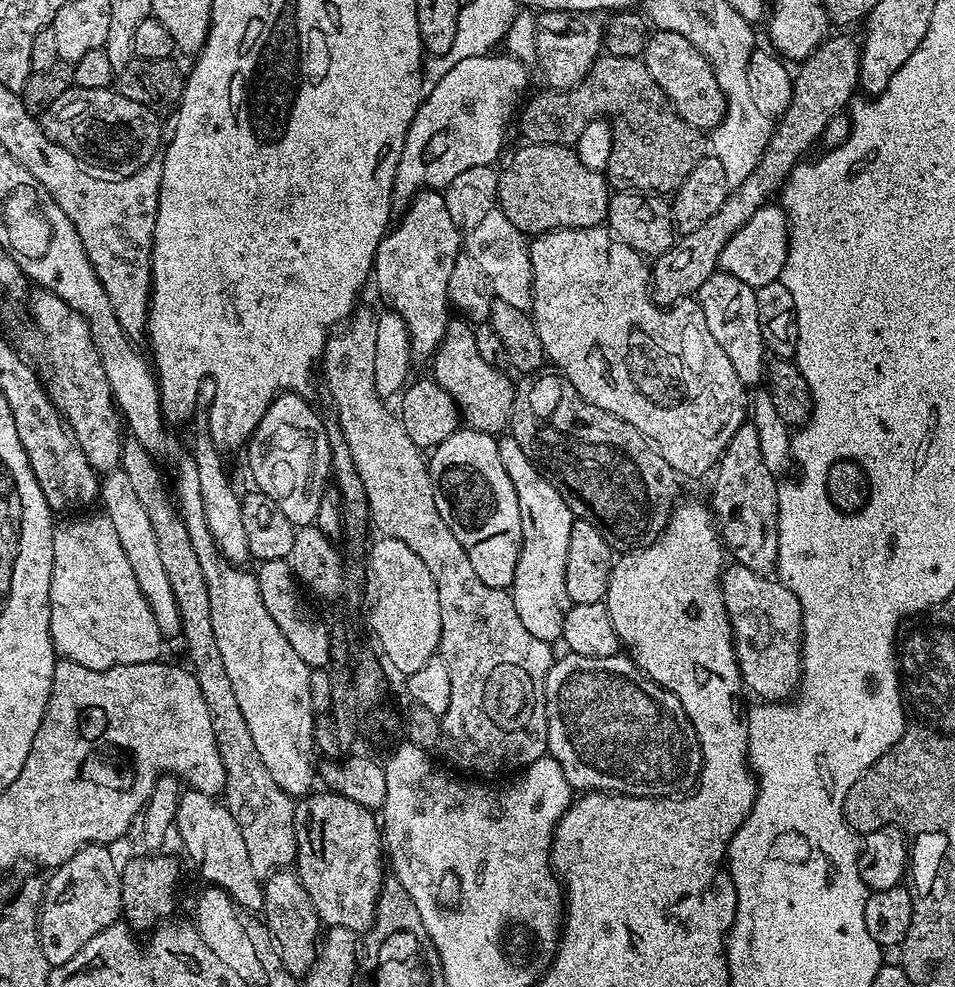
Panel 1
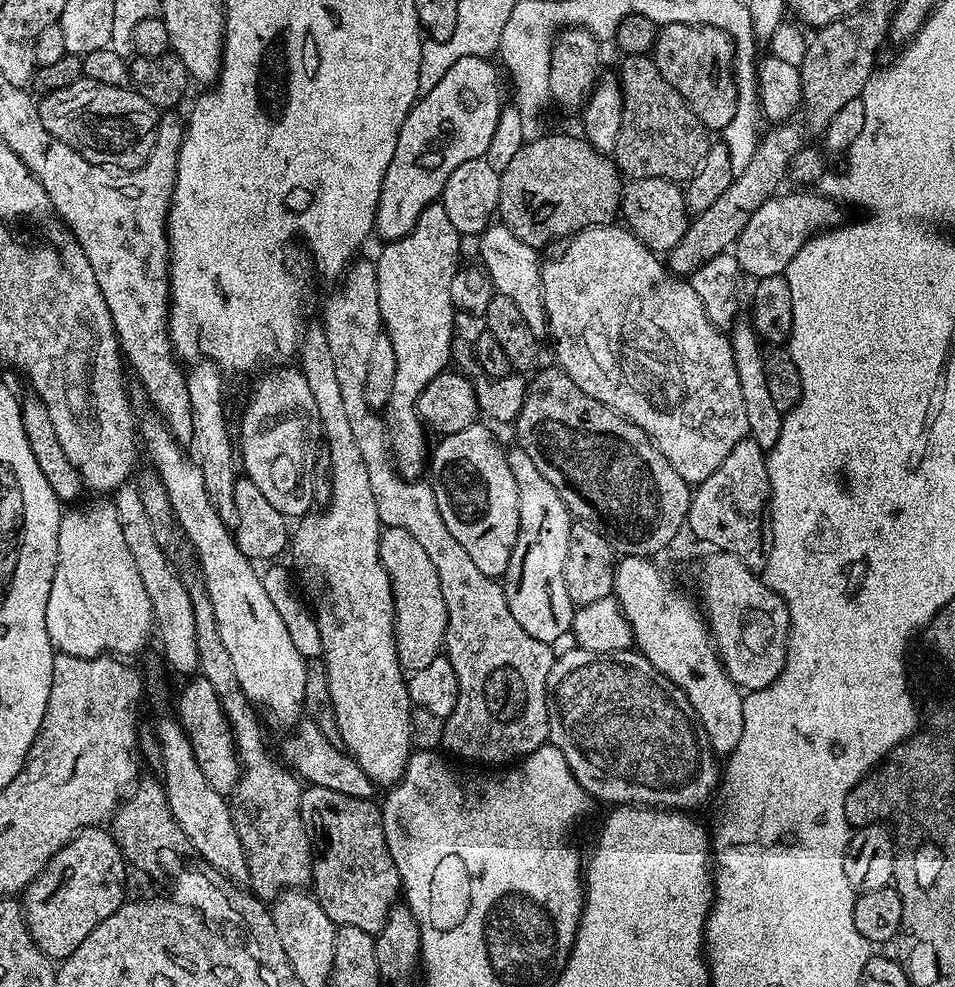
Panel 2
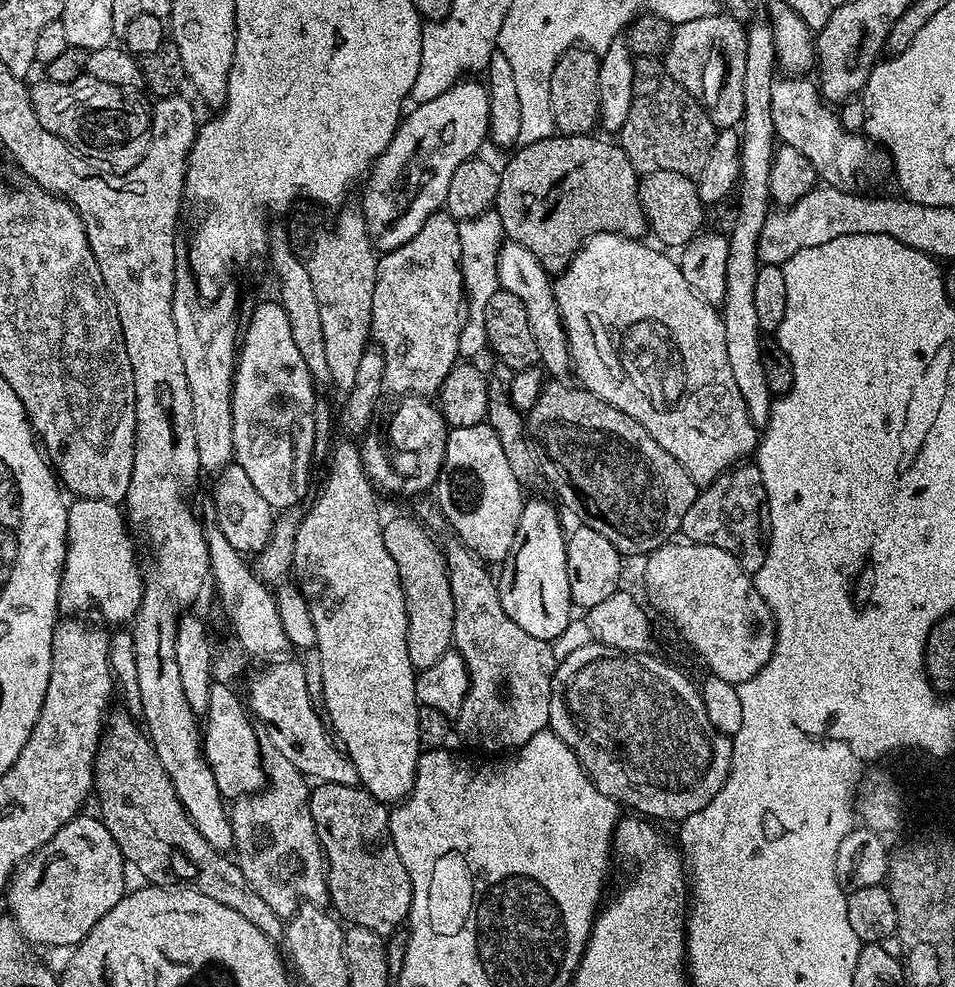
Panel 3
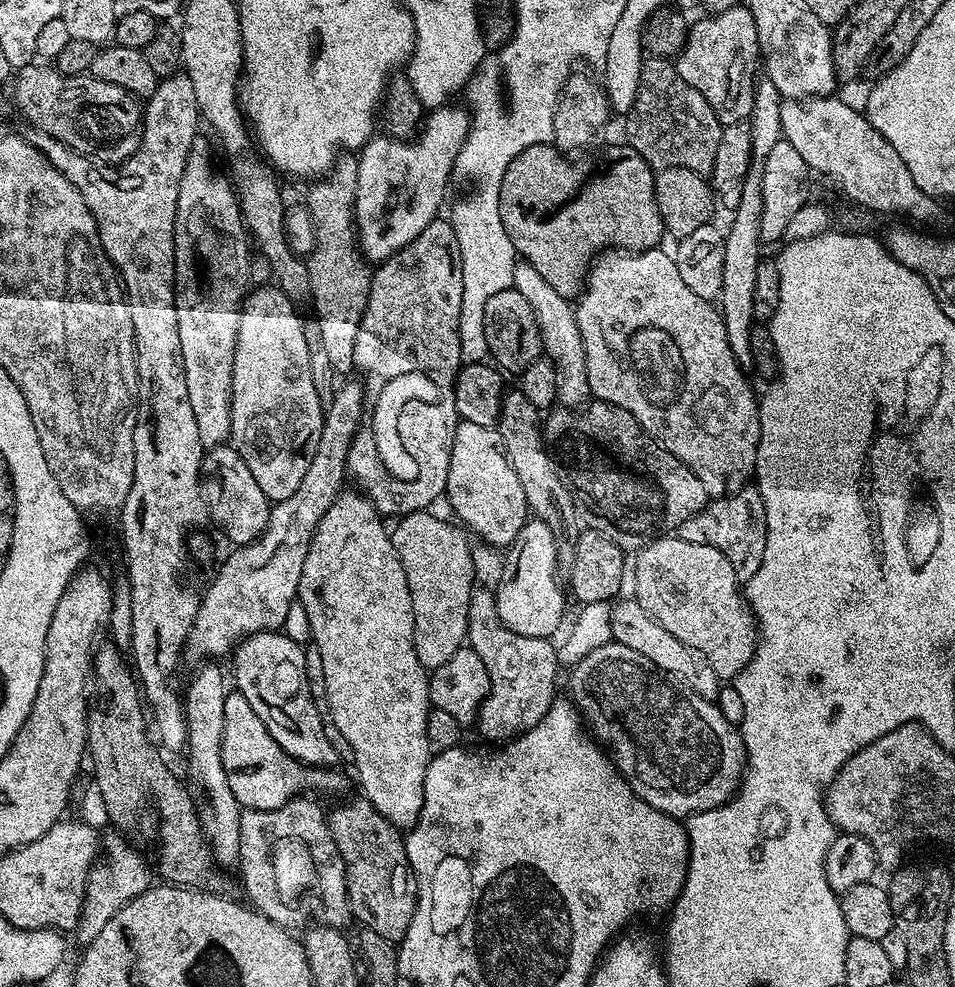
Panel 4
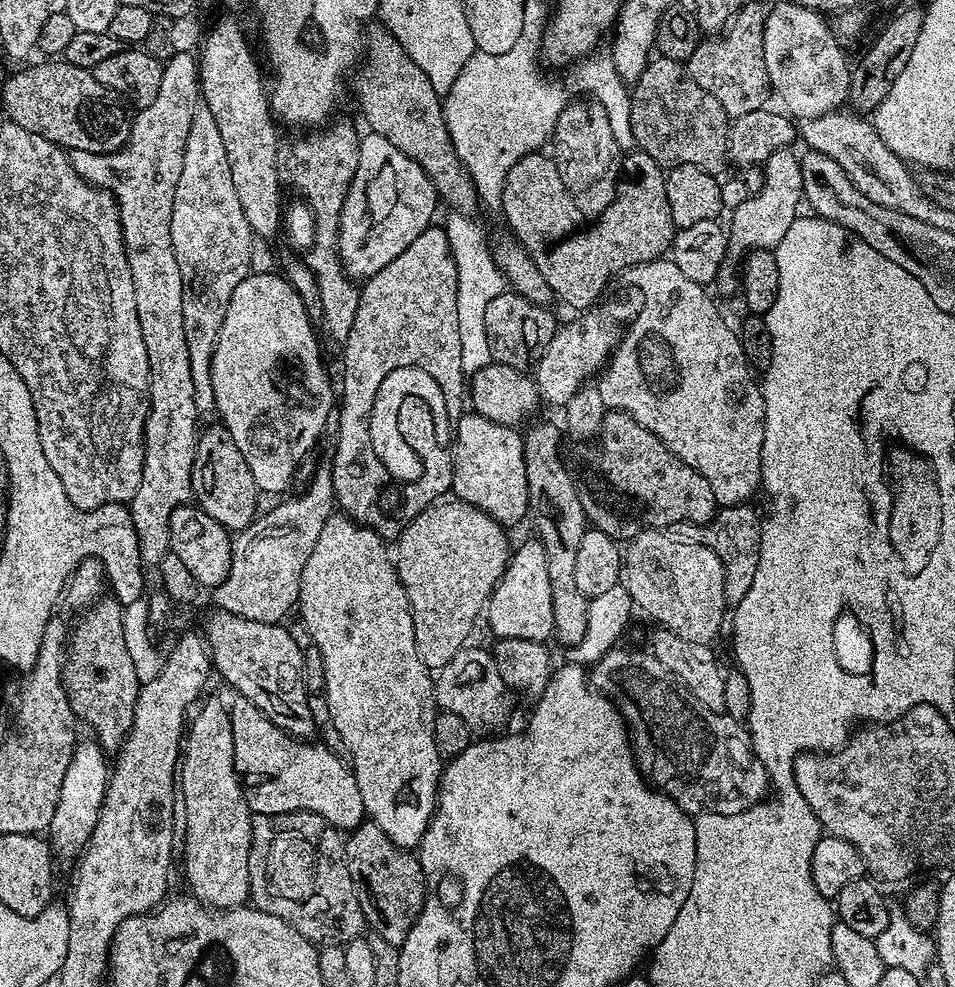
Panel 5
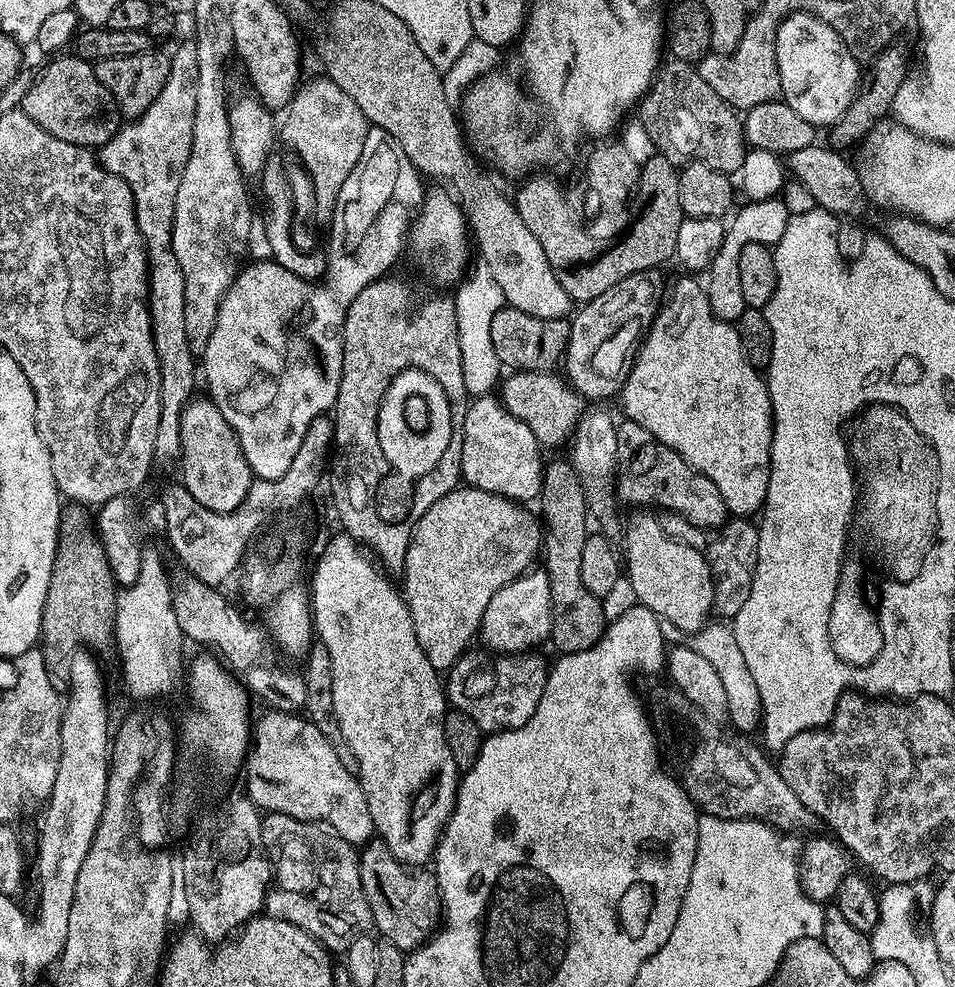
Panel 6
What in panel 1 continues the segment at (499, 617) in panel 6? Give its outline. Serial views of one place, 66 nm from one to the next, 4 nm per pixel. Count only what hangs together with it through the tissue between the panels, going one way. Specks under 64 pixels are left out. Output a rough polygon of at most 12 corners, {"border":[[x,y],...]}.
{"border":[[510,434],[502,466],[522,514],[510,589],[534,638],[562,636],[574,519]]}

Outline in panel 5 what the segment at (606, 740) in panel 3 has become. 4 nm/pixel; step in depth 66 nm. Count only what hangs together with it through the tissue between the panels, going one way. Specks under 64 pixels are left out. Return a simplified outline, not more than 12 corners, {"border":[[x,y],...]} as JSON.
{"border":[[612,647],[590,684],[636,764],[693,818],[770,792],[747,727],[651,651]]}

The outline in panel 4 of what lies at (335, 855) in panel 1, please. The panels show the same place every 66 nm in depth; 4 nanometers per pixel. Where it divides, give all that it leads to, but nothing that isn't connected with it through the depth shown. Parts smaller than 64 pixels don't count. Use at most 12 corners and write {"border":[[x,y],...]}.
{"border":[[369,800],[327,813],[353,917],[404,939],[418,882]]}

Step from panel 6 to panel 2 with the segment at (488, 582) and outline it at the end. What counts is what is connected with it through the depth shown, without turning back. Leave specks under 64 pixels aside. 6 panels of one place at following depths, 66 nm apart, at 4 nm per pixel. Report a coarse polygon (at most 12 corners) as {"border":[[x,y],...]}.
{"border":[[380,533],[405,673],[441,655],[446,602],[426,550]]}

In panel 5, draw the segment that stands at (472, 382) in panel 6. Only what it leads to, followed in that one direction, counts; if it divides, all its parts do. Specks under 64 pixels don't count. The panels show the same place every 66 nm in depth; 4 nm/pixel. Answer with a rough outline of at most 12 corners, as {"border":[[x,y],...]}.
{"border":[[447,214],[462,370],[493,363],[486,306],[506,291],[487,230]]}

